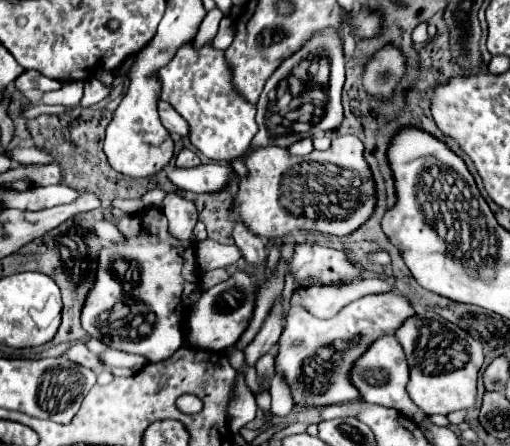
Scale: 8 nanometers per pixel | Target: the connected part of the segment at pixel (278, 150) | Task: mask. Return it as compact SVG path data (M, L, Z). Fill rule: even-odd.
M337 137L327 151L293 157L285 147L257 147L243 157L247 177L239 181L233 213L261 239L285 237L293 231L321 231L345 237L369 219L375 207L375 183L363 159L363 143L353 137Z

